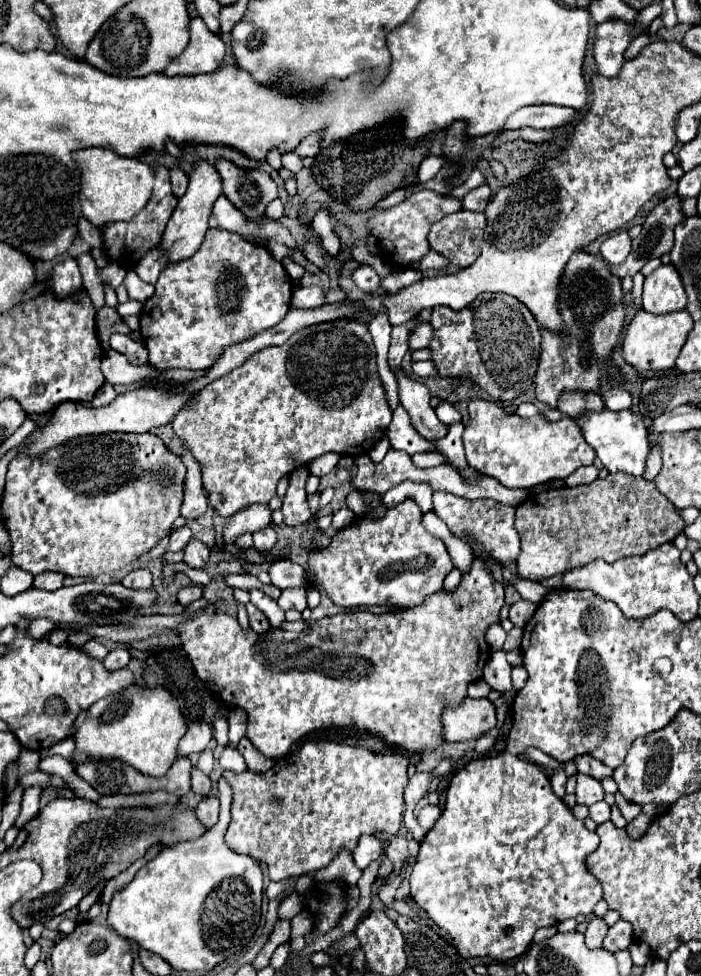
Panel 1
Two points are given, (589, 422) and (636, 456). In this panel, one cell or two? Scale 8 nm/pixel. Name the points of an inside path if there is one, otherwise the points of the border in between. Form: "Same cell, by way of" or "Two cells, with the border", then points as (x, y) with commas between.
Same cell, by way of (616, 433)

